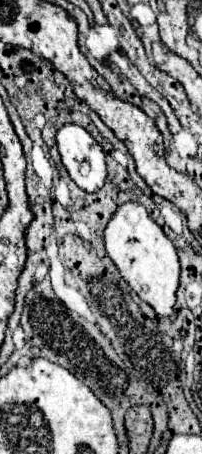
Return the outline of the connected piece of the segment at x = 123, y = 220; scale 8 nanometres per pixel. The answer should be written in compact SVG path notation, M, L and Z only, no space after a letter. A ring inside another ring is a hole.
M129 201L115 209L105 229L105 251L131 289L149 303L159 317L173 315L175 293L179 289L179 257L173 241L149 217L141 203Z

